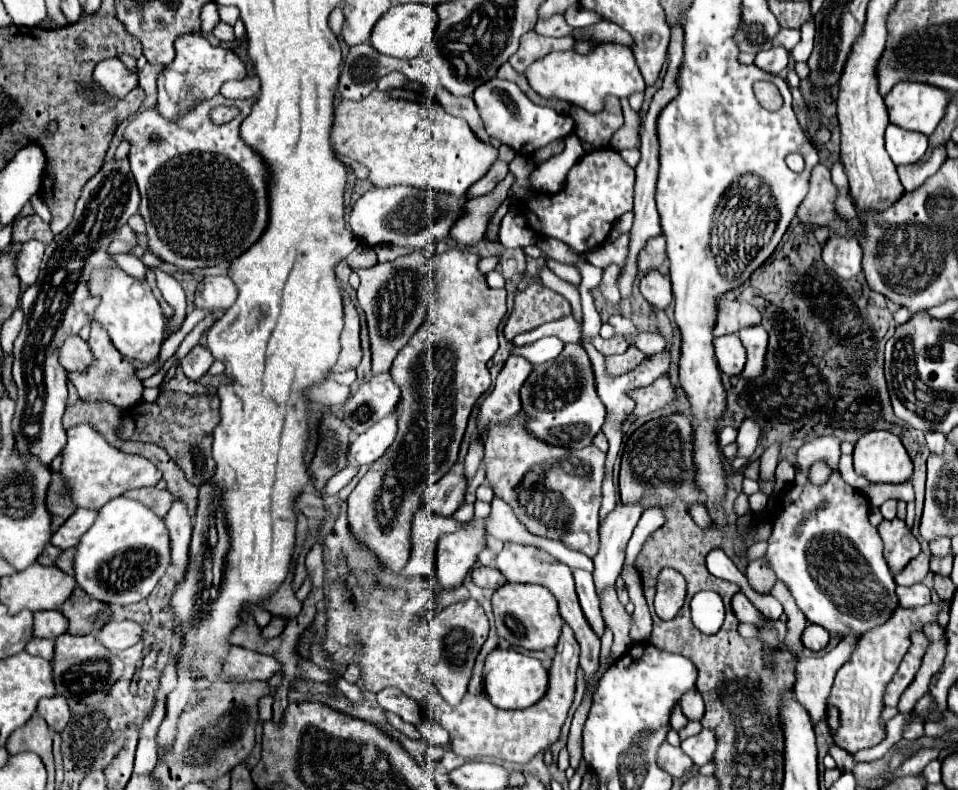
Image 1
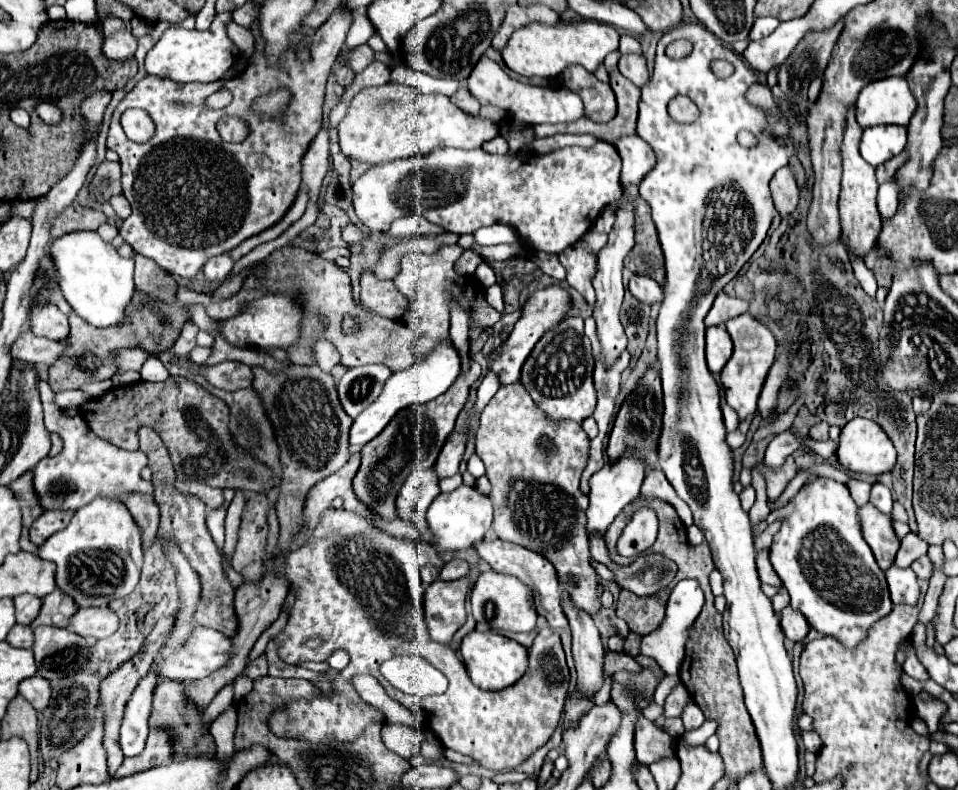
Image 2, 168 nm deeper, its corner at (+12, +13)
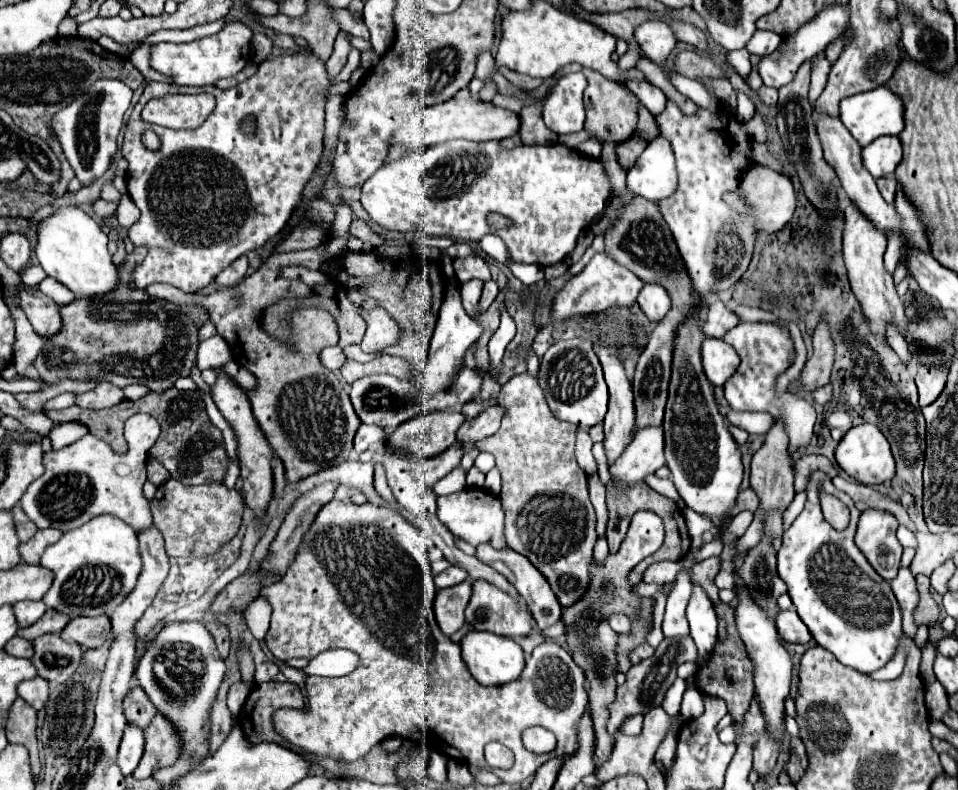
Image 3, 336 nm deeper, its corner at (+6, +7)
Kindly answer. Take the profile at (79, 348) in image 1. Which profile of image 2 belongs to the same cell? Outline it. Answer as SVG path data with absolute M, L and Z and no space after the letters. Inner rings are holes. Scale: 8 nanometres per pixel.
M56 305L34 307L32 331L38 337L48 337L48 339L54 339L54 341L62 341L70 333L68 317L64 313L60 313L60 309Z

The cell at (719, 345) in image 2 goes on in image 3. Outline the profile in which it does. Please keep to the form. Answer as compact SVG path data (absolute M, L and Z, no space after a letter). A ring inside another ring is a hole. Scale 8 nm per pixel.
M722 339L702 341L702 367L712 385L724 385L738 369L738 353Z

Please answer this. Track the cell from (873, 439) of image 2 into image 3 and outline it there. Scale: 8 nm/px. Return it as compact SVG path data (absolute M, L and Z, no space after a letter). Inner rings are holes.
M864 423L860 427L852 427L844 437L842 441L838 443L836 451L834 451L834 457L836 457L836 463L854 479L858 479L860 483L864 485L880 485L880 483L886 483L894 477L894 457L890 453L890 445L886 441L886 437L882 435L882 431L876 427L876 425L870 425L870 423Z

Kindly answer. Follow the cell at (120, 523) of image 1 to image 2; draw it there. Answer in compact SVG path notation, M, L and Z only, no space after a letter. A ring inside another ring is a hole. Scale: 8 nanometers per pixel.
M96 497L88 505L80 507L66 529L54 533L38 551L42 559L56 563L56 585L70 595L80 607L100 607L108 605L112 599L126 597L140 579L142 563L144 563L144 547L142 547L142 531L128 507L120 499Z

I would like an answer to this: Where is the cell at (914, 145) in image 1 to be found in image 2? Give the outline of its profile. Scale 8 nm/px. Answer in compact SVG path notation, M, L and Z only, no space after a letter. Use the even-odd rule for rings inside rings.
M874 125L874 127L864 129L862 143L860 143L860 153L870 165L878 167L880 163L898 155L906 147L906 141L908 141L906 127Z

